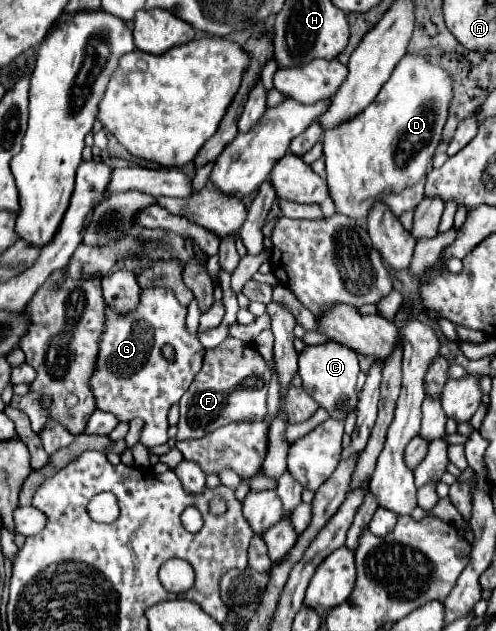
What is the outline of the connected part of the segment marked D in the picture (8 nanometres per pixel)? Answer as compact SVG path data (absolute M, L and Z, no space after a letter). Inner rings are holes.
M405 54L391 72L389 80L379 90L377 98L361 114L357 114L357 118L337 130L327 130L323 134L327 186L337 214L345 214L359 224L365 224L369 210L377 202L385 204L395 218L401 218L405 212L417 208L417 204L425 198L425 178L433 168L431 158L441 140L441 130L447 120L451 96L451 78L445 74L443 68L427 64L421 56Z

